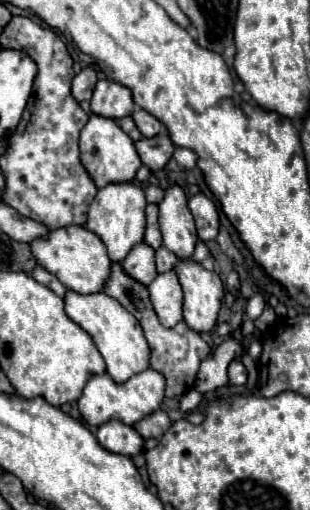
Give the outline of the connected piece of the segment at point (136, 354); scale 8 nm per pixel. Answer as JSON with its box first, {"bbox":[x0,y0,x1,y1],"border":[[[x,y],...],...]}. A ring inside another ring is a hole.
{"bbox":[65,292,149,382],"border":[[[67,292],[65,294],[65,312],[67,316],[79,324],[95,342],[99,352],[103,354],[107,362],[107,374],[117,382],[127,382],[131,376],[143,372],[149,368],[149,344],[143,336],[143,330],[139,326],[139,320],[129,314],[115,298],[97,292],[97,294],[77,294],[77,292]]]}

